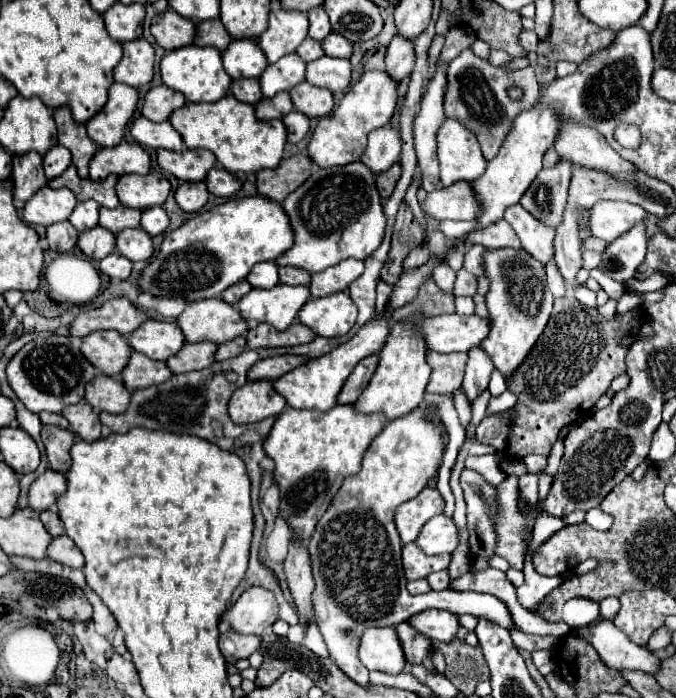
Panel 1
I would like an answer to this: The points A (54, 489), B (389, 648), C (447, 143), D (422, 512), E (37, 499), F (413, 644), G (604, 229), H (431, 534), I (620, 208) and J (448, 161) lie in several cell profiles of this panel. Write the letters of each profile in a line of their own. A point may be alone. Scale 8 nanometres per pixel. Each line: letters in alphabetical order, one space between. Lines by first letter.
A E
B
C J
D
F
G I
H

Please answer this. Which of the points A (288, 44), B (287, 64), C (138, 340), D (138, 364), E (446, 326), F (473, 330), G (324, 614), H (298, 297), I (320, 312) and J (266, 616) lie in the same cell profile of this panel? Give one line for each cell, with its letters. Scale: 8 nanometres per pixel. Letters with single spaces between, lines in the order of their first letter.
A
B
C
D
E F
G
H
I
J

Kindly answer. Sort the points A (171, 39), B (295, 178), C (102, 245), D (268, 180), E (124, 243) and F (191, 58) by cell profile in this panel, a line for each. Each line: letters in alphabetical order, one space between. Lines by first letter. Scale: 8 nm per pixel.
A
B D
C
E
F

